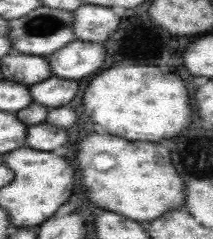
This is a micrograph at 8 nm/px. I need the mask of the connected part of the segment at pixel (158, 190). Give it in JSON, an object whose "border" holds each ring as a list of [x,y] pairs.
{"border":[[[91,133],[89,137],[85,135],[79,141],[75,165],[77,165],[77,171],[81,171],[83,187],[87,189],[89,199],[95,203],[95,206],[99,205],[99,208],[116,212],[118,215],[129,215],[129,219],[137,219],[137,221],[153,221],[171,209],[187,211],[185,209],[185,183],[177,175],[169,159],[169,149],[165,149],[163,145],[135,143],[135,141],[115,137],[115,135]]]}

